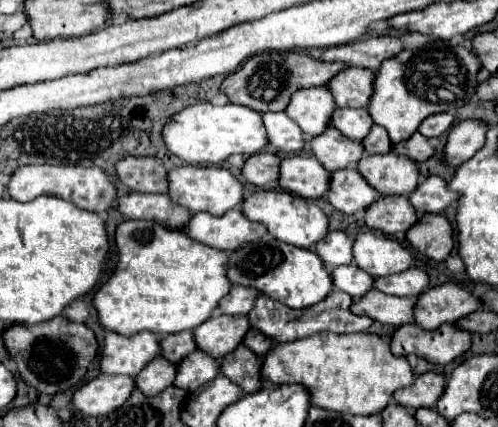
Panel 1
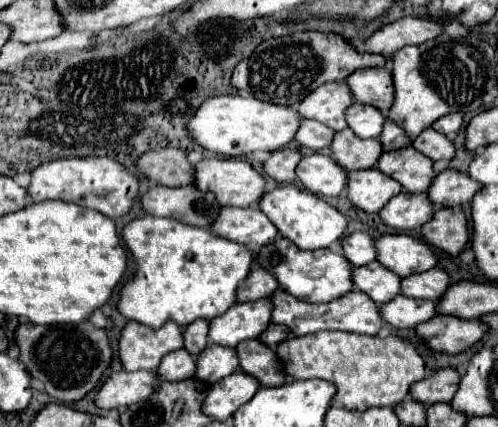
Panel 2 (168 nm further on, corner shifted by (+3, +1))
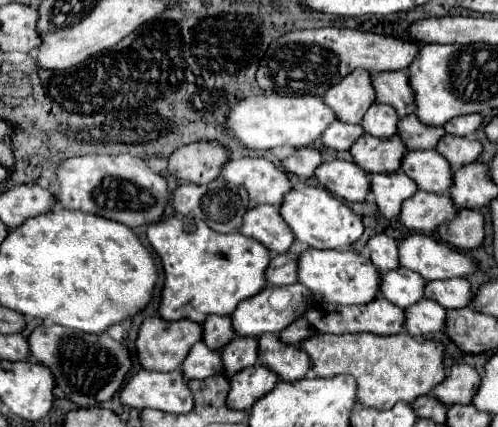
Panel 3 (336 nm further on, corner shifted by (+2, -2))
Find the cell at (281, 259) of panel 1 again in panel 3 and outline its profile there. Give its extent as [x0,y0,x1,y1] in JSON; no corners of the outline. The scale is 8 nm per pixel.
[297,249,379,305]

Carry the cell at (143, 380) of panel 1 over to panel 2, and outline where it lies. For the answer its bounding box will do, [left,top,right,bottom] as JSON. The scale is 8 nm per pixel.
[156,348,196,382]

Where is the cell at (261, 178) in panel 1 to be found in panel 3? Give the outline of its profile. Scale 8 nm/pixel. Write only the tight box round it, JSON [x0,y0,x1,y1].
[281,147,321,179]

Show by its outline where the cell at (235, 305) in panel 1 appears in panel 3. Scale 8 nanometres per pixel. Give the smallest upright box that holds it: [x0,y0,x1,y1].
[265,253,297,287]

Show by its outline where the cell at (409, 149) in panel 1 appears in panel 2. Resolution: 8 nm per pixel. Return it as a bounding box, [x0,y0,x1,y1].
[412,128,456,160]

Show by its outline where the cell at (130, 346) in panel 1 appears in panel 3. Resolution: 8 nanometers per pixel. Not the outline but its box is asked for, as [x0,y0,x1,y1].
[135,317,201,371]

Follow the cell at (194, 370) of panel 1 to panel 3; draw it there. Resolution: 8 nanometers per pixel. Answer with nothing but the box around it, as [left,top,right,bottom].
[221,337,257,377]

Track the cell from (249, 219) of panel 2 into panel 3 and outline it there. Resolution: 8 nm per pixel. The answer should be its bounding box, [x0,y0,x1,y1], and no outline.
[239,205,293,253]

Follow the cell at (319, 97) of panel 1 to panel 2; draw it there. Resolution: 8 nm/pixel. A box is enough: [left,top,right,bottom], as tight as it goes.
[298,80,352,130]

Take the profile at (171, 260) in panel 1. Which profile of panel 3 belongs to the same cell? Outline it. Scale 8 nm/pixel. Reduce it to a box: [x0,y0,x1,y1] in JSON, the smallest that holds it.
[147,215,269,323]

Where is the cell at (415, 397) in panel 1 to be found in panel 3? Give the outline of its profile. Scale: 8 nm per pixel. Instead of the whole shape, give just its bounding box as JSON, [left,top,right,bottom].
[431,363,479,405]

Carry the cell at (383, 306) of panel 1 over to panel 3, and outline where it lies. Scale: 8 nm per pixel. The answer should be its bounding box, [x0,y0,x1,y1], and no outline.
[403,299,445,337]

